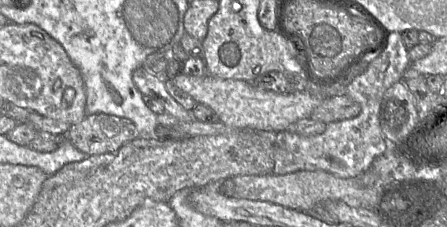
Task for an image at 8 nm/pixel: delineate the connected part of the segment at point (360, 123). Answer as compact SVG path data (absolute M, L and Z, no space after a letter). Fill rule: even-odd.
M389 32L385 50L346 88L346 95L360 105L360 113L354 118L327 124L325 131L315 136L301 136L288 130L275 132L272 173L285 175L297 171L322 170L340 178L355 178L365 172L386 151L379 121L384 93L393 84L403 80L410 64L401 33Z

